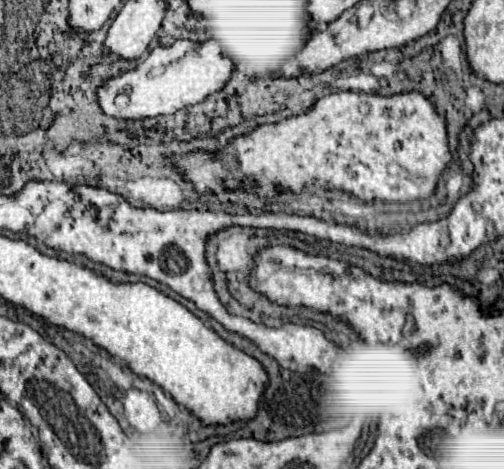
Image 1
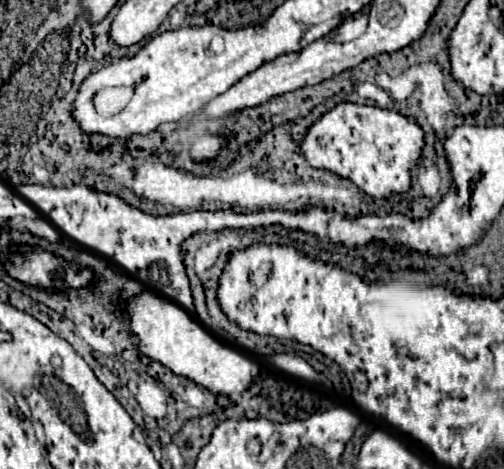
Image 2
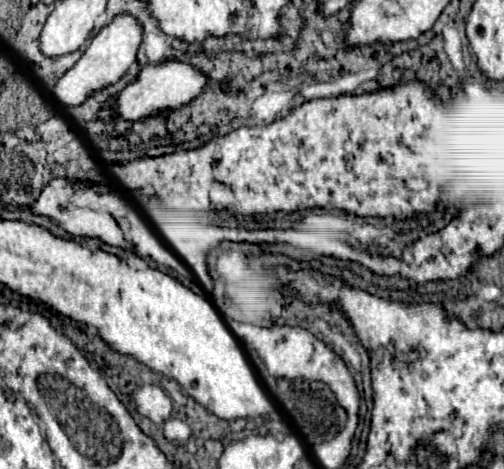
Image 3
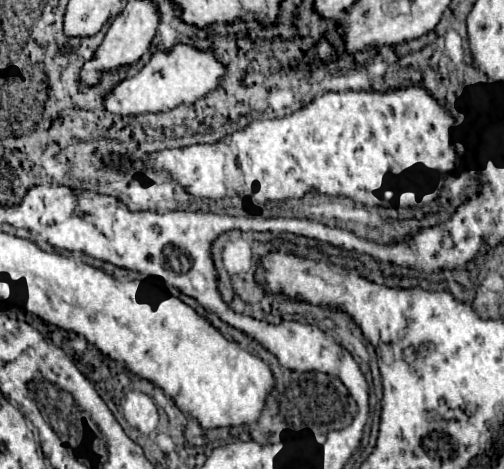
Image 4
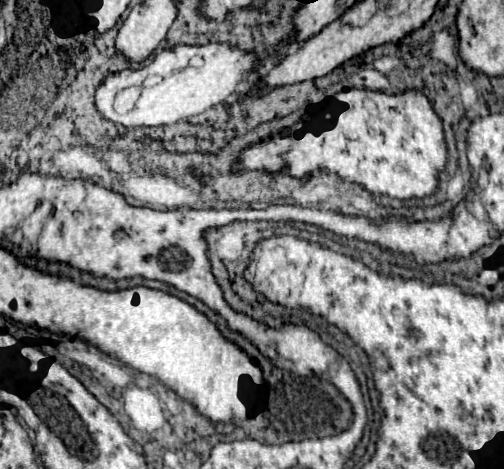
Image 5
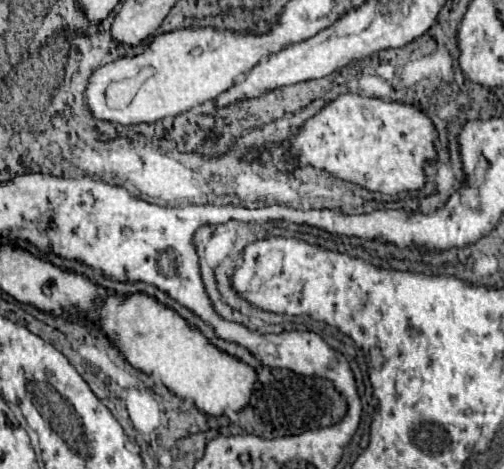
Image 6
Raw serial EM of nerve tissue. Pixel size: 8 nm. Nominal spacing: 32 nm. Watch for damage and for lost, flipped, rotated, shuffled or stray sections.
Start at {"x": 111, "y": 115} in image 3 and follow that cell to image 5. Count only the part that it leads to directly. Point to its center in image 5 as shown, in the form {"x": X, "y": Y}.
{"x": 190, "y": 78}

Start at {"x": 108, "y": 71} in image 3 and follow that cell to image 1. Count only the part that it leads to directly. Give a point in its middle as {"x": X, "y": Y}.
{"x": 134, "y": 28}

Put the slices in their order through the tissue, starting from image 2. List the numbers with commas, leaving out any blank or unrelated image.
2, 6, 5, 1, 4, 3

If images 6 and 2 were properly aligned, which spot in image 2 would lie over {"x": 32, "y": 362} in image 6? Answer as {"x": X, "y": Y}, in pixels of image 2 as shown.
{"x": 40, "y": 351}

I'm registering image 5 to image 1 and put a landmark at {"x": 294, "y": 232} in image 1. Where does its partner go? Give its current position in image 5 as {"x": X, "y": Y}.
{"x": 299, "y": 227}

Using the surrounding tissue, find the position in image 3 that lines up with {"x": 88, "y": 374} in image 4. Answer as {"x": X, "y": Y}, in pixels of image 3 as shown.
{"x": 98, "y": 367}

